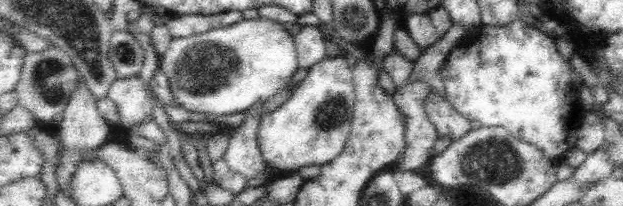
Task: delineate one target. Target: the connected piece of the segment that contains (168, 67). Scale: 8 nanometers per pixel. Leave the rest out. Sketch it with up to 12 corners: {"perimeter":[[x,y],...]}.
{"perimeter":[[260,17],[176,36],[157,55],[175,105],[231,115],[298,68]]}

